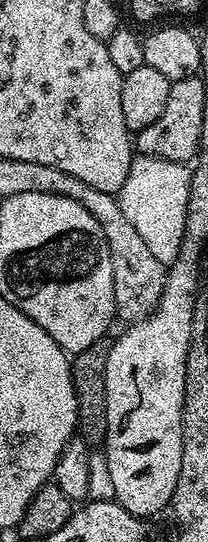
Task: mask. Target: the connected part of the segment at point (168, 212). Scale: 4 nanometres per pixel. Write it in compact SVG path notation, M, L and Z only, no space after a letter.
M138 155L128 167L124 187L116 195L128 223L136 227L152 255L167 267L173 265L182 246L190 198L190 175L191 170L181 161Z

